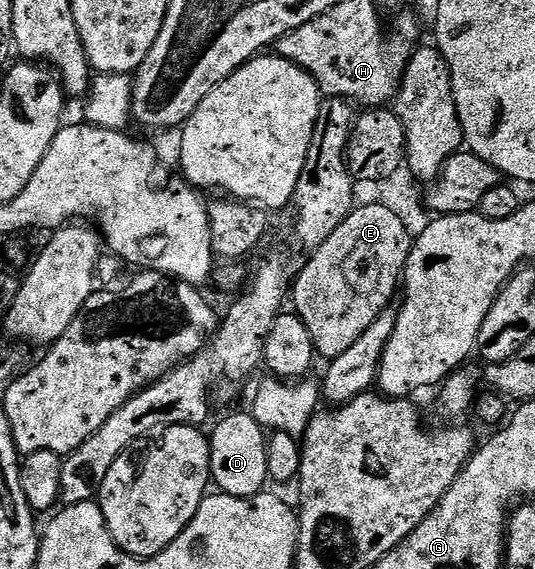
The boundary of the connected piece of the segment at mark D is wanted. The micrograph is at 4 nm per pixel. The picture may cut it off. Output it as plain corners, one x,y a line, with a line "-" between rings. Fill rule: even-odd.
250,413
230,415
227,419
220,420
215,425
214,432
209,432
208,438
210,440
210,478
213,486
221,494
232,497
249,497
249,495
259,494
265,488
262,486
270,479
268,457
266,456
268,435

